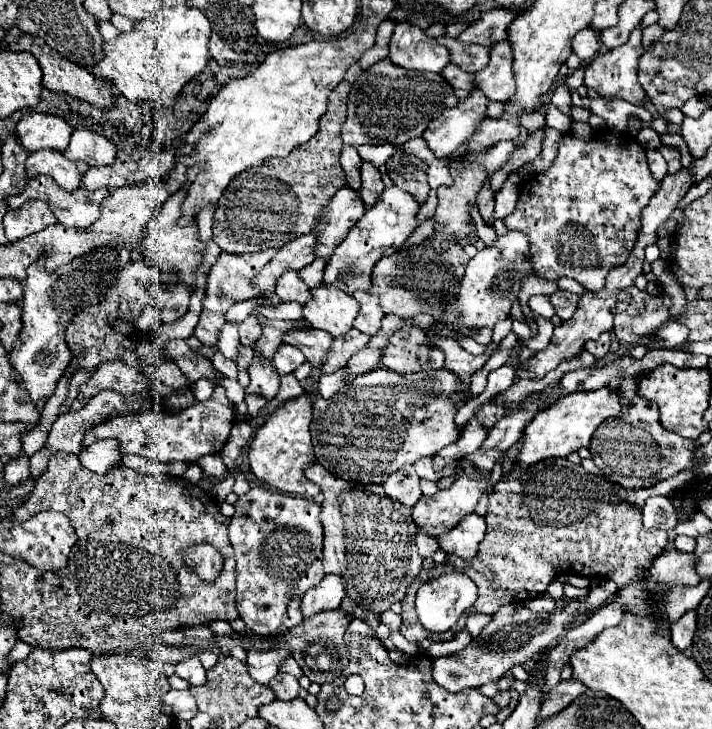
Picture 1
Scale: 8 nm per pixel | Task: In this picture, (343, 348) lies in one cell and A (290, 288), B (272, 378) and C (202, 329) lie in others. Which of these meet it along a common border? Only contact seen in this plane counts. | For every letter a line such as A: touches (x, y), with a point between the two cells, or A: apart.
A: apart
B: apart
C: apart

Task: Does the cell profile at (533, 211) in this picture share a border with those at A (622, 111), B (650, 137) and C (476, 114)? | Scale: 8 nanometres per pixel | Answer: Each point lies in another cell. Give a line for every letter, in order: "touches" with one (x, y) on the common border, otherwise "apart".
A: touches (616, 131)
B: touches (639, 143)
C: apart

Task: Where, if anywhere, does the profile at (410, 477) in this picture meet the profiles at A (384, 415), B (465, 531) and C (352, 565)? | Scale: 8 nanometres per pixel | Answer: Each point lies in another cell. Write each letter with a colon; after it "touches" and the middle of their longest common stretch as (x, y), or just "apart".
A: touches (397, 470)
B: apart
C: touches (394, 498)

